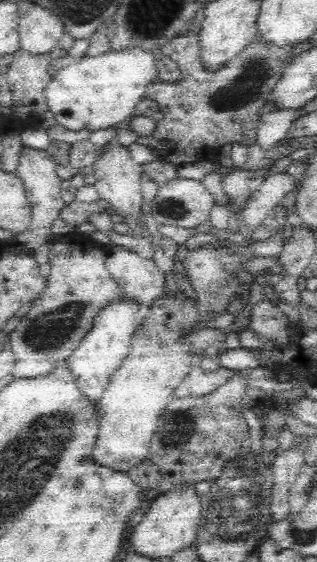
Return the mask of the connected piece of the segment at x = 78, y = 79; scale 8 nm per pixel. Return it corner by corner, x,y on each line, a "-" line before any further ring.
123,49
123,51
107,51
99,57
83,56
77,62
60,69
45,86
45,100
49,111
53,113
58,125
69,131
99,131
113,126
122,126
134,113
135,106
145,99
145,90
155,81
154,57
149,53
137,49

